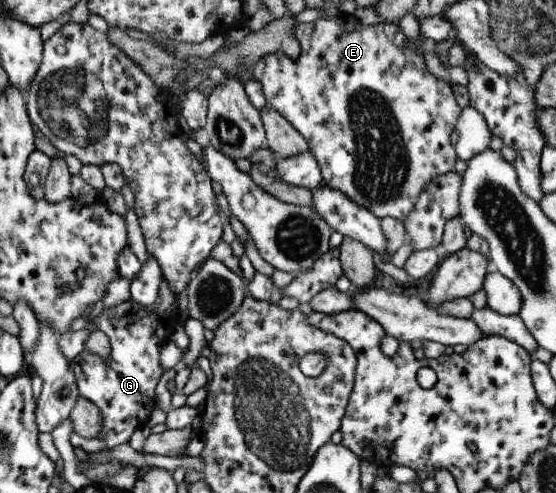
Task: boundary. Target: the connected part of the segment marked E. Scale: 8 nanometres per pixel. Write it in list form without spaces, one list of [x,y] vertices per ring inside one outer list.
[[[340,16],[333,19],[319,18],[313,22],[299,22],[294,31],[295,37],[299,41],[300,54],[296,57],[289,57],[283,50],[277,50],[275,53],[259,58],[253,67],[252,79],[261,83],[268,105],[283,115],[307,140],[310,153],[321,169],[324,184],[341,191],[353,203],[368,209],[375,217],[394,217],[401,219],[402,222],[405,221],[409,211],[413,211],[413,207],[421,195],[421,189],[425,189],[425,185],[429,185],[437,177],[441,177],[449,171],[455,171],[458,158],[451,137],[462,107],[455,99],[452,84],[435,77],[427,70],[423,55],[417,49],[413,49],[411,39],[403,34],[398,25],[381,23],[373,26],[361,25],[353,18]]]

